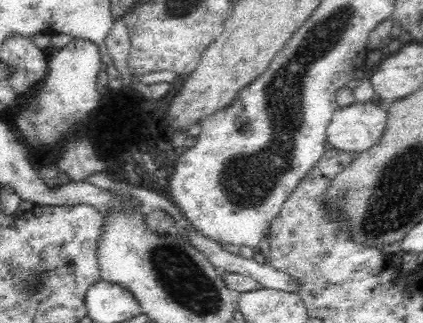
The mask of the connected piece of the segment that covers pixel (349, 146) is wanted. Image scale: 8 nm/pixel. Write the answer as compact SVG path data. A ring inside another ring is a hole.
M373 102L353 103L335 111L327 126L327 146L352 154L373 148L387 128L387 110Z

